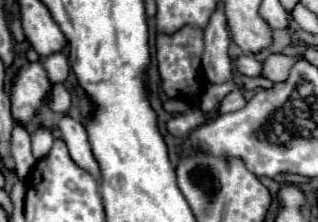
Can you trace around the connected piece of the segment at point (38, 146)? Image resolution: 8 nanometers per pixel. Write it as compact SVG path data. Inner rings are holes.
M39 125L31 135L31 142L32 142L32 154L36 160L42 160L46 154L49 154L53 142L54 137L50 130Z

